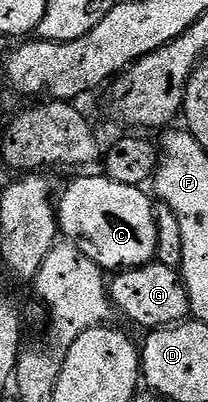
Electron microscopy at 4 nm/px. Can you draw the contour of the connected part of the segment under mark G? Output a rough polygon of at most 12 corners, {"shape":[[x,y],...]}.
{"shape":[[154,262],[118,272],[114,309],[144,330],[190,315],[176,268]]}

